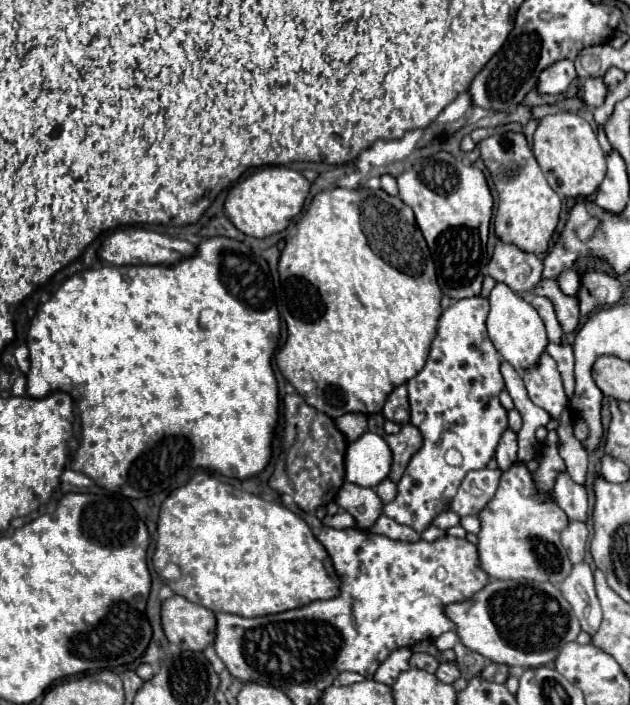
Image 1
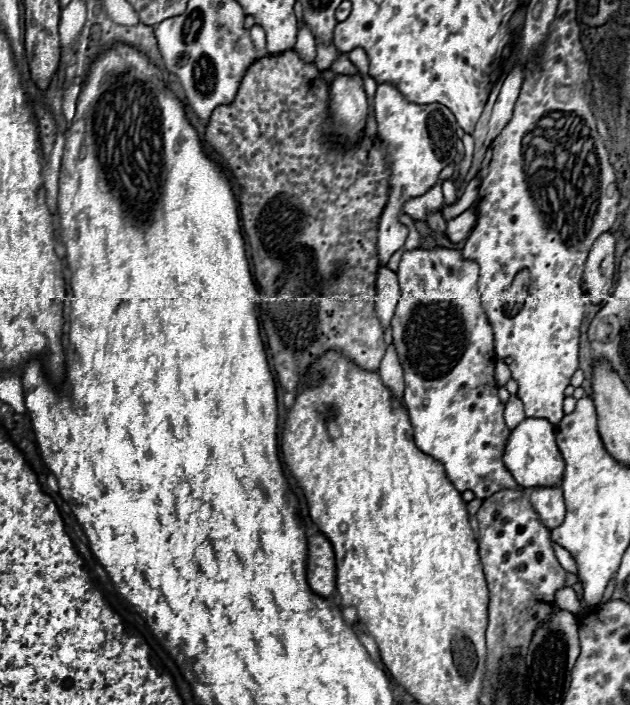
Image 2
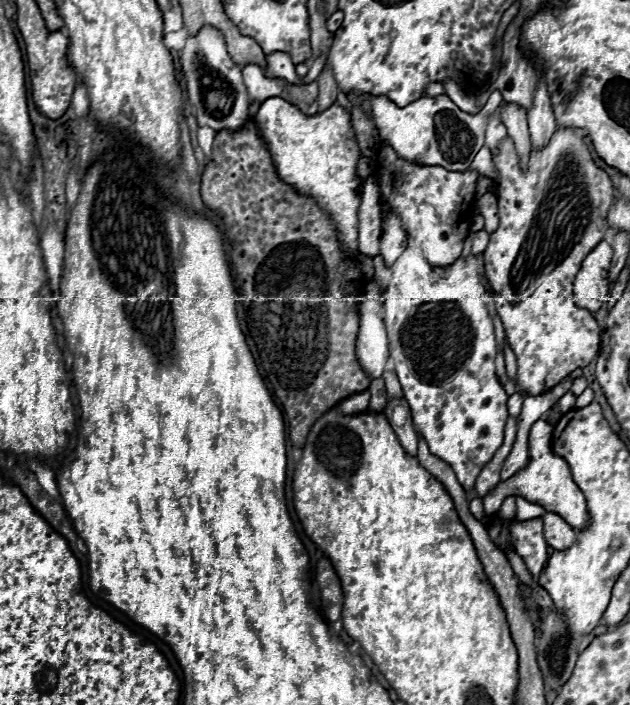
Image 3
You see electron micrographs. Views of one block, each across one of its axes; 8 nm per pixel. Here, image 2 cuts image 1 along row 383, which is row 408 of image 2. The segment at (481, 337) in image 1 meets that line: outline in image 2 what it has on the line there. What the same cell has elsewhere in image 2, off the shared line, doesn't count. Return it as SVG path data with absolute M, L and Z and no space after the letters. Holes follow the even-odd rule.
M440 246L420 248L404 252L396 274L400 282L400 300L392 316L392 330L394 346L404 368L404 404L410 412L416 446L444 464L446 476L458 492L472 490L476 498L484 500L496 494L496 490L518 486L502 462L510 430L504 424L504 404L498 398L498 384L494 380L494 334L478 300L478 264L462 258L460 250ZM416 302L422 302L420 314L412 314L412 304Z

